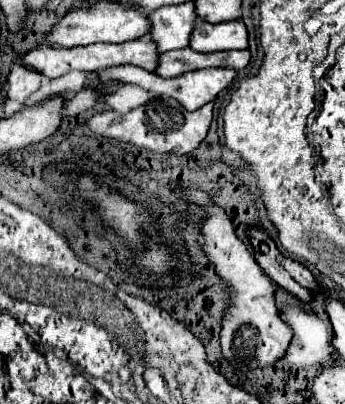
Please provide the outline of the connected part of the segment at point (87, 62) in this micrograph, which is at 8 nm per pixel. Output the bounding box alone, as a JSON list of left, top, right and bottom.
[21,38,157,78]

